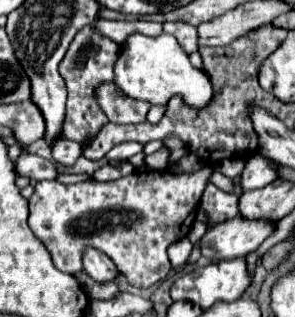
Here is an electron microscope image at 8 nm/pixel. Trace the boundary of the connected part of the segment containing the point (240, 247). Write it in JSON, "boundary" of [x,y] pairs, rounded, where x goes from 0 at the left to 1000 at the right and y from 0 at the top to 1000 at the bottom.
{"boundary":[[[820,678],[739,703],[705,722],[678,754],[685,804],[725,823],[746,817],[800,817],[868,792],[922,735],[936,729],[936,703],[902,703],[881,691],[820,691]]]}

